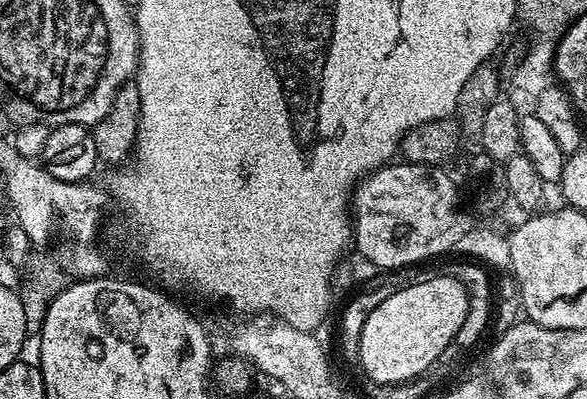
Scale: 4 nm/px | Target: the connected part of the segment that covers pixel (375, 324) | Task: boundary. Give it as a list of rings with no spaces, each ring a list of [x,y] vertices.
[[[441,272],[438,278],[425,278],[422,282],[413,282],[410,286],[403,287],[402,290],[401,287],[394,289],[393,294],[387,296],[387,300],[379,304],[363,324],[357,358],[371,383],[409,382],[424,375],[425,370],[438,360],[439,354],[455,342],[459,328],[463,328],[463,319],[467,317],[468,303],[469,297],[463,284],[459,284],[459,280],[449,277],[445,272]]]

